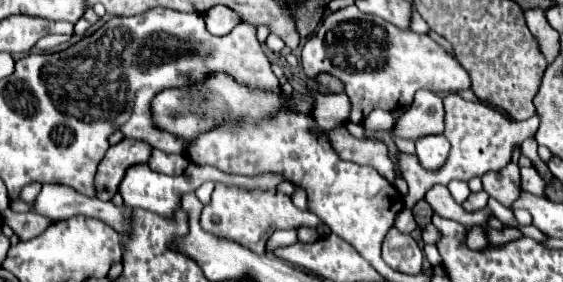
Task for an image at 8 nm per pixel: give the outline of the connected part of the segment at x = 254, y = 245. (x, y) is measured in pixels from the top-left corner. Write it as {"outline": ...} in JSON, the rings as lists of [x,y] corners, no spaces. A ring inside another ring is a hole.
{"outline":[[[216,185],[212,193],[212,201],[202,209],[200,225],[214,233],[216,237],[226,237],[232,239],[254,253],[264,255],[266,253],[266,243],[272,231],[276,229],[300,229],[300,227],[316,227],[320,219],[308,211],[300,211],[294,207],[288,195],[270,189],[270,191],[244,191],[236,187],[224,187]]]}

